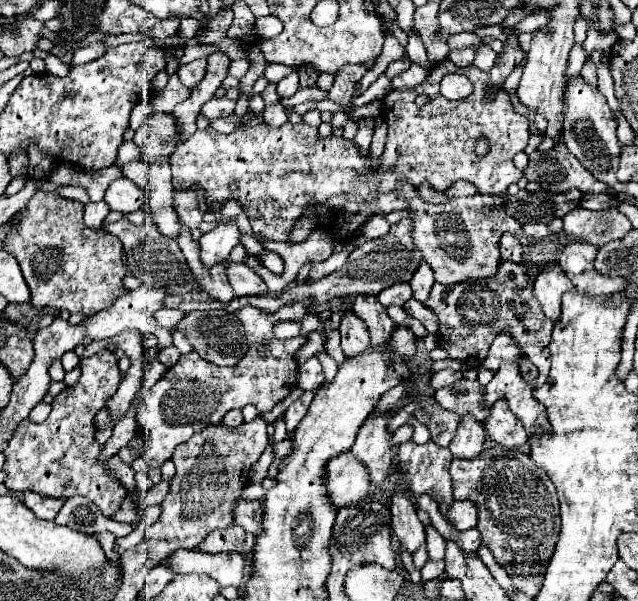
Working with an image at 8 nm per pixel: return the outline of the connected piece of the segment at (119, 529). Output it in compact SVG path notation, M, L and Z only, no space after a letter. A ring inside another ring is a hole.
M69 498L65 500L63 510L55 518L55 524L69 526L71 530L79 530L83 534L97 534L97 532L111 532L115 536L127 536L137 524L121 524L101 514L99 506L93 504L89 498Z

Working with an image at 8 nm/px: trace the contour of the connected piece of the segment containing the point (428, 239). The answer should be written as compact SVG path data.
M399 178L399 196L409 202L409 216L413 220L415 246L423 252L425 262L433 268L435 280L441 284L479 282L493 278L501 264L499 240L505 232L517 232L521 226L515 218L503 214L503 202L499 196L463 196L453 198L449 204L429 204L421 200L415 188Z

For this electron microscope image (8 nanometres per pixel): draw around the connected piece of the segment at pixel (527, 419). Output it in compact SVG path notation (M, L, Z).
M515 362L503 364L485 390L487 406L495 404L497 400L507 400L511 412L523 422L527 432L531 432L533 426L547 428L543 406L533 398L535 382L525 382Z

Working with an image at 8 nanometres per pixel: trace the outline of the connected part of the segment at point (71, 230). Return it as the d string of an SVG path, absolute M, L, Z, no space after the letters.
M39 192L35 194L25 210L15 214L11 220L17 222L17 228L5 236L3 246L11 252L31 290L31 304L45 306L51 310L69 310L71 314L83 314L83 318L91 318L93 314L109 308L119 296L123 296L123 278L127 276L127 266L123 264L123 244L119 238L103 232L101 228L87 228L83 222L83 204L75 200L67 200L57 192Z

